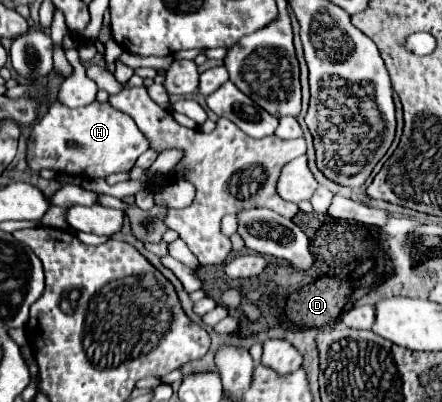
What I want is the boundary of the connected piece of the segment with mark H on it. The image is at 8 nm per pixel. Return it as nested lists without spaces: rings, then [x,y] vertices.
[[[54,101],[50,109],[40,104],[38,115],[44,117],[32,127],[28,141],[28,165],[36,171],[52,169],[56,173],[86,179],[106,177],[110,173],[132,169],[136,159],[150,147],[148,139],[142,135],[134,119],[114,109],[110,103],[94,101],[86,107],[70,109],[60,101]]]

